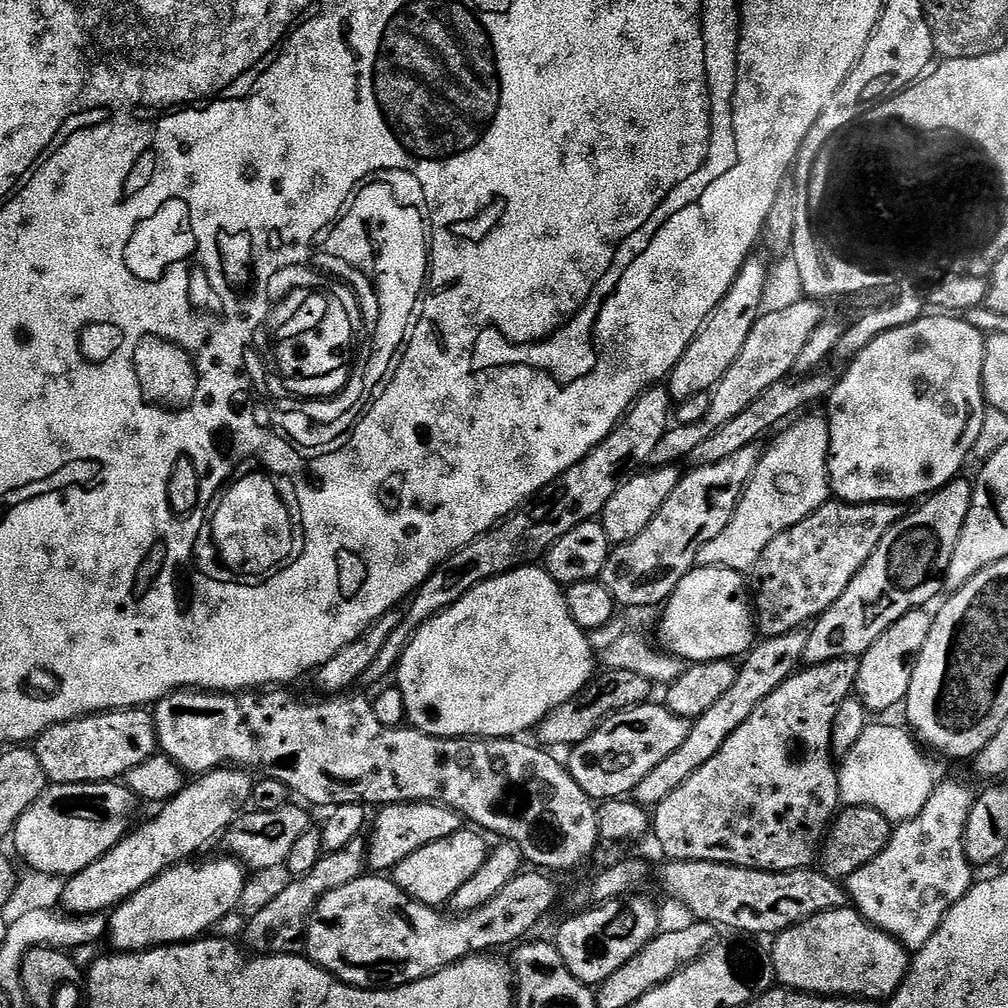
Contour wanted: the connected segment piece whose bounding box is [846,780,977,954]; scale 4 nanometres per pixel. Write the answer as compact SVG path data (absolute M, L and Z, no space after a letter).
M956 780L937 783L936 789L930 794L930 802L926 802L922 808L922 814L895 825L885 849L846 879L846 896L851 907L875 928L893 936L909 953L919 952L922 946L926 946L926 942L930 942L930 938L934 938L934 930L942 926L948 911L973 886L974 865L966 858L964 835L976 798L975 791L971 792L966 785Z

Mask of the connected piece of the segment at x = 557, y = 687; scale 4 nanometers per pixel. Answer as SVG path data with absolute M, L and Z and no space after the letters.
M525 566L514 568L511 572L504 572L492 580L484 580L476 588L470 589L466 595L445 612L432 616L421 626L416 635L409 642L400 663L394 673L395 683L398 685L405 699L405 714L407 723L417 732L424 732L428 736L440 736L444 740L458 740L461 738L483 738L485 740L503 740L505 738L520 738L535 729L556 708L570 702L579 696L594 679L592 672L592 644L589 633L574 622L570 614L570 606L565 589L552 575L540 566Z

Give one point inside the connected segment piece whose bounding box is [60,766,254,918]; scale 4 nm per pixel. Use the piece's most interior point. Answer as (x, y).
(206, 809)

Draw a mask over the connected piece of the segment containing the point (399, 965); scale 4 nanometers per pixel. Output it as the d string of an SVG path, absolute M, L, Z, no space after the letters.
M540 870L525 871L515 876L493 900L486 902L486 906L477 912L443 916L440 913L443 911L419 904L406 895L396 885L395 879L384 874L365 874L346 886L338 886L338 890L330 890L316 903L312 919L308 922L306 955L313 964L325 968L330 975L343 984L351 984L353 988L387 990L413 984L465 960L467 956L488 954L496 950L492 948L504 948L507 944L515 945L523 941L527 937L524 935L556 904L556 884L551 878L551 875Z

